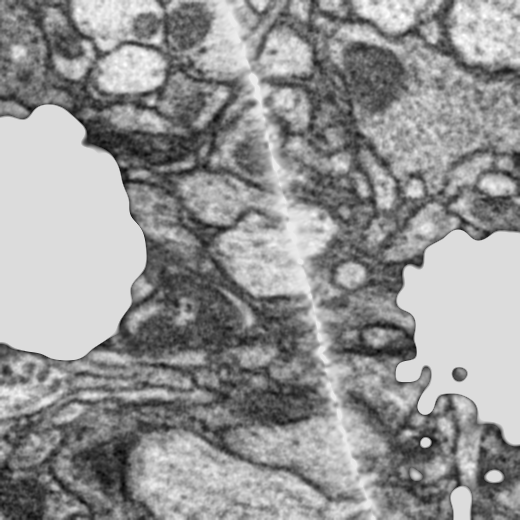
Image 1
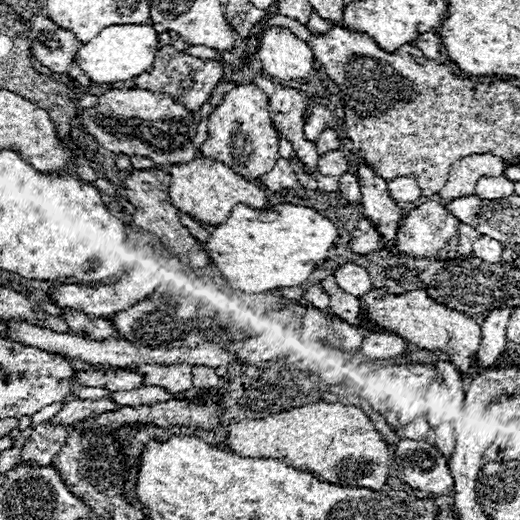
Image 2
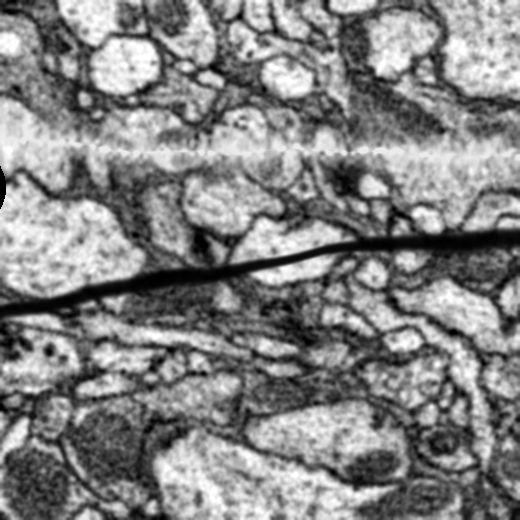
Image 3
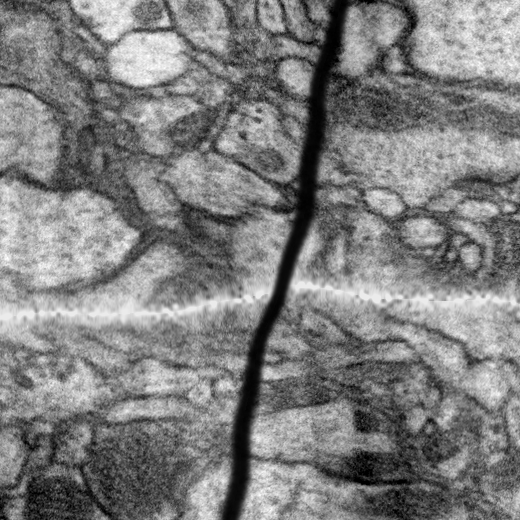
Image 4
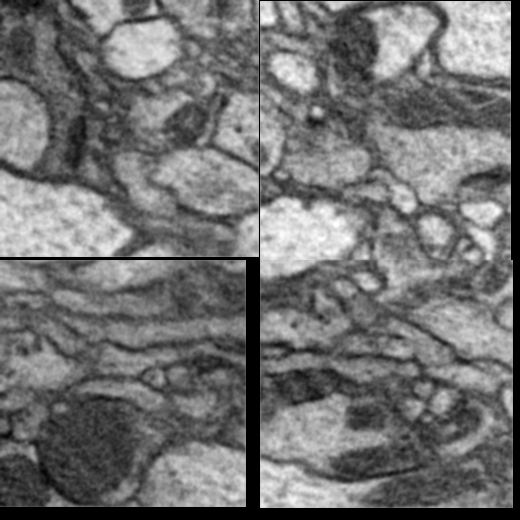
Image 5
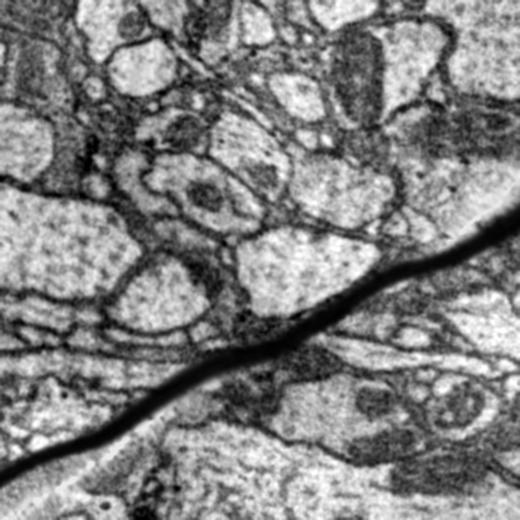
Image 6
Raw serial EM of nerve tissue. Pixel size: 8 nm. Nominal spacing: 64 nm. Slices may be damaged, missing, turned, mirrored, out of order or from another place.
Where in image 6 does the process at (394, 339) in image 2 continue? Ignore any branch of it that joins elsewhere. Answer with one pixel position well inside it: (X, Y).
(409, 338)

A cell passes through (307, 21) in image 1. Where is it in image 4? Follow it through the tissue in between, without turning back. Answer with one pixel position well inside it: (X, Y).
(299, 27)

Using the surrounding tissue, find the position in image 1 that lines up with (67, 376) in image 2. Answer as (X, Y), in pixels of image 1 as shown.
(72, 378)

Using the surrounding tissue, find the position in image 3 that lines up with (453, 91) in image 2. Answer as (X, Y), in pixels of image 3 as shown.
(450, 118)

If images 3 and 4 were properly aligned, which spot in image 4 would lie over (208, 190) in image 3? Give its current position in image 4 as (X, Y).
(198, 172)

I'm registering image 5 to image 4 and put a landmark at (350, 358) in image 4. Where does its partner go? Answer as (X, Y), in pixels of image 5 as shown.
(352, 349)

